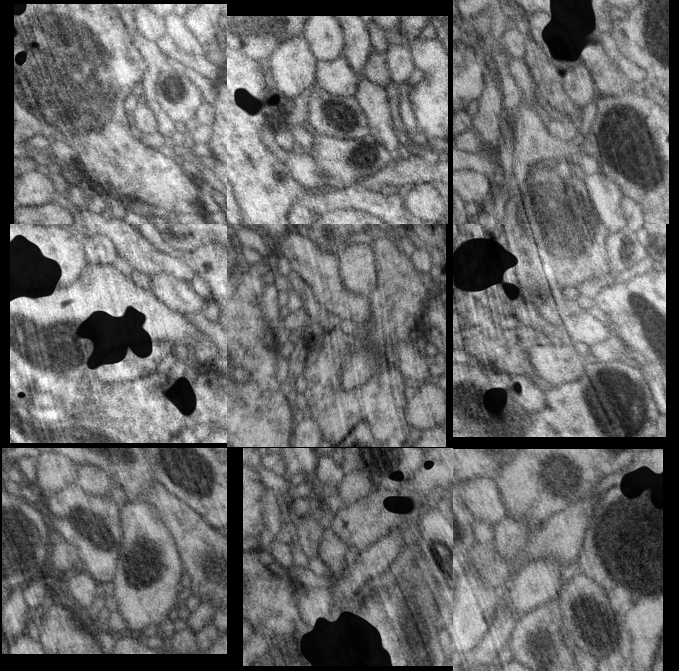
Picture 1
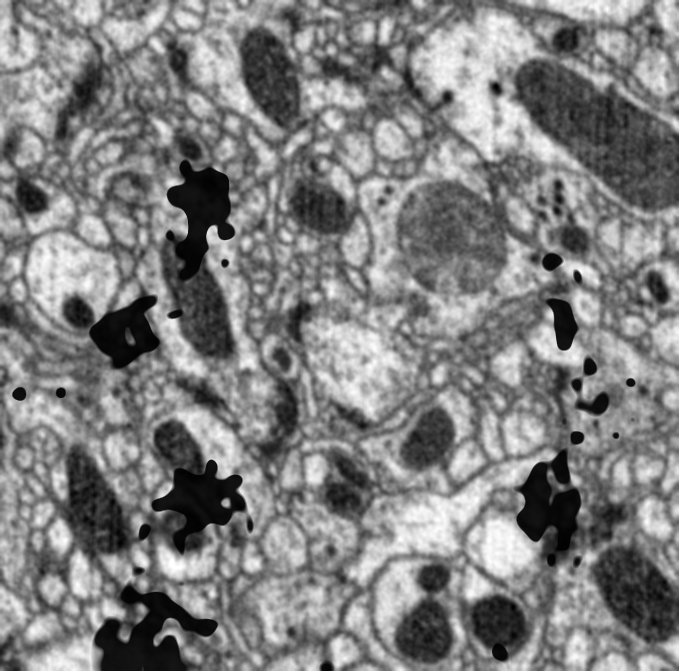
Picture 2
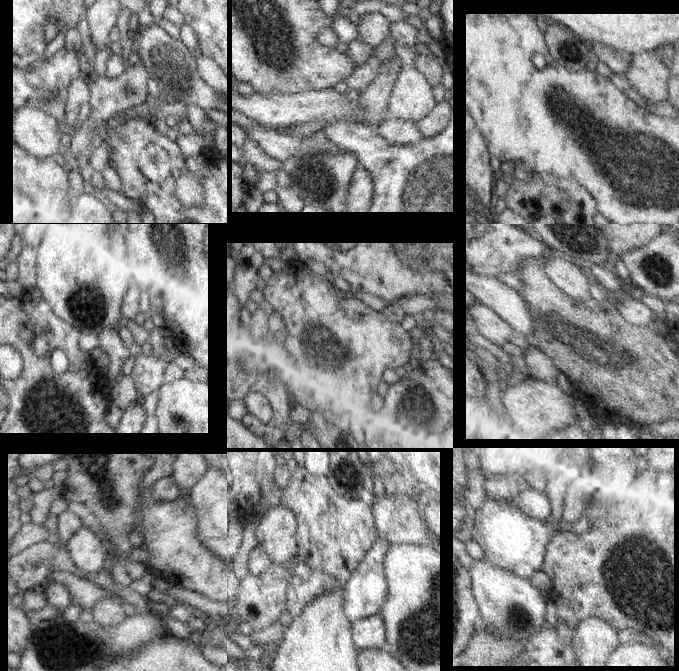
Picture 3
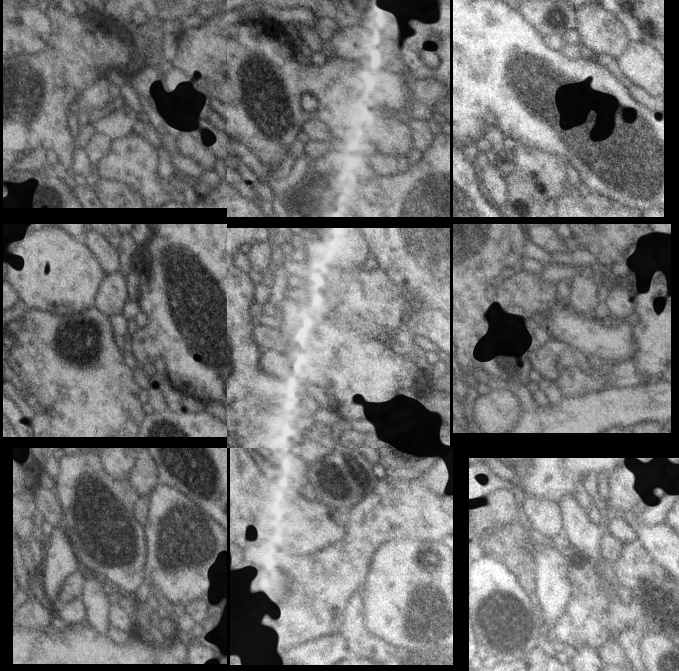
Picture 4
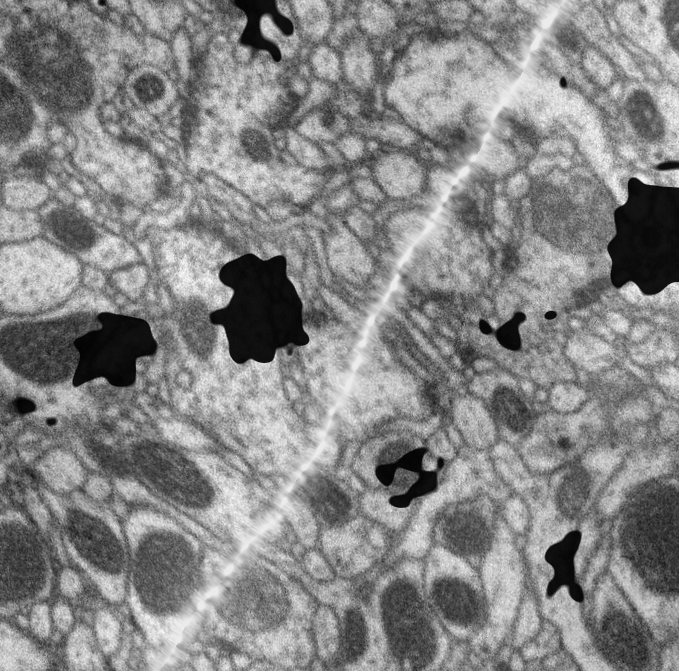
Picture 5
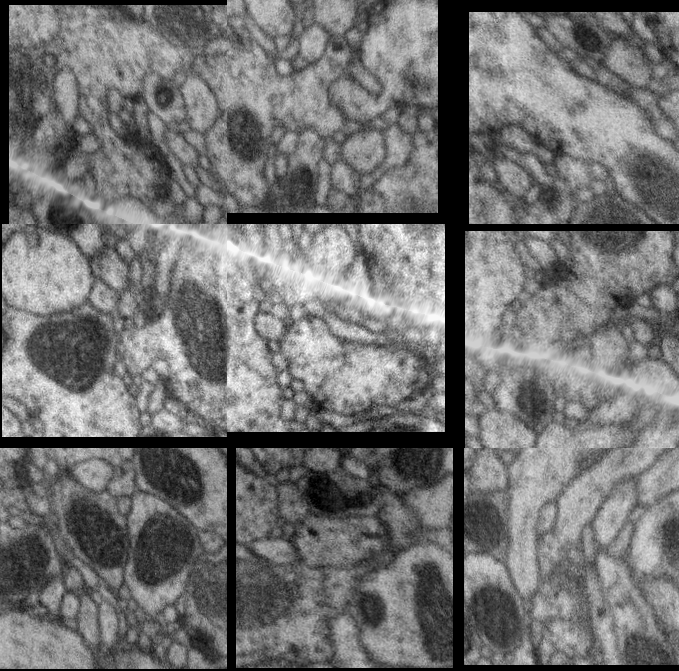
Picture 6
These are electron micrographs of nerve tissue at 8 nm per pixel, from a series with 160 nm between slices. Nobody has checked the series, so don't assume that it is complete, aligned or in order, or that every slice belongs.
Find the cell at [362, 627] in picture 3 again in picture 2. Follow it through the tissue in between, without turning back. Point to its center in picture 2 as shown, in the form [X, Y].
[341, 651]

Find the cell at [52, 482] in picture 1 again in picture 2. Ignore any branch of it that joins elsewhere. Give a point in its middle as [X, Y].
[120, 449]

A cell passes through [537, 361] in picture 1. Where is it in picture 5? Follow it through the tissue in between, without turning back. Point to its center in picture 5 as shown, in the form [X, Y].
[585, 351]

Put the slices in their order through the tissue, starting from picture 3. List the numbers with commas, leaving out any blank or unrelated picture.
3, 2, 4, 6, 5, 1

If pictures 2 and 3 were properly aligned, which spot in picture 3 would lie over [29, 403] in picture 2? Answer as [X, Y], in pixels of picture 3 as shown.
[24, 407]

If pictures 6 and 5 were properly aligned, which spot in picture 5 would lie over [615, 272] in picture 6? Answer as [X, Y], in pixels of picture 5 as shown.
[585, 258]

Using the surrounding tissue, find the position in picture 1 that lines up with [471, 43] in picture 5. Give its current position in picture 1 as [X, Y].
[475, 34]

